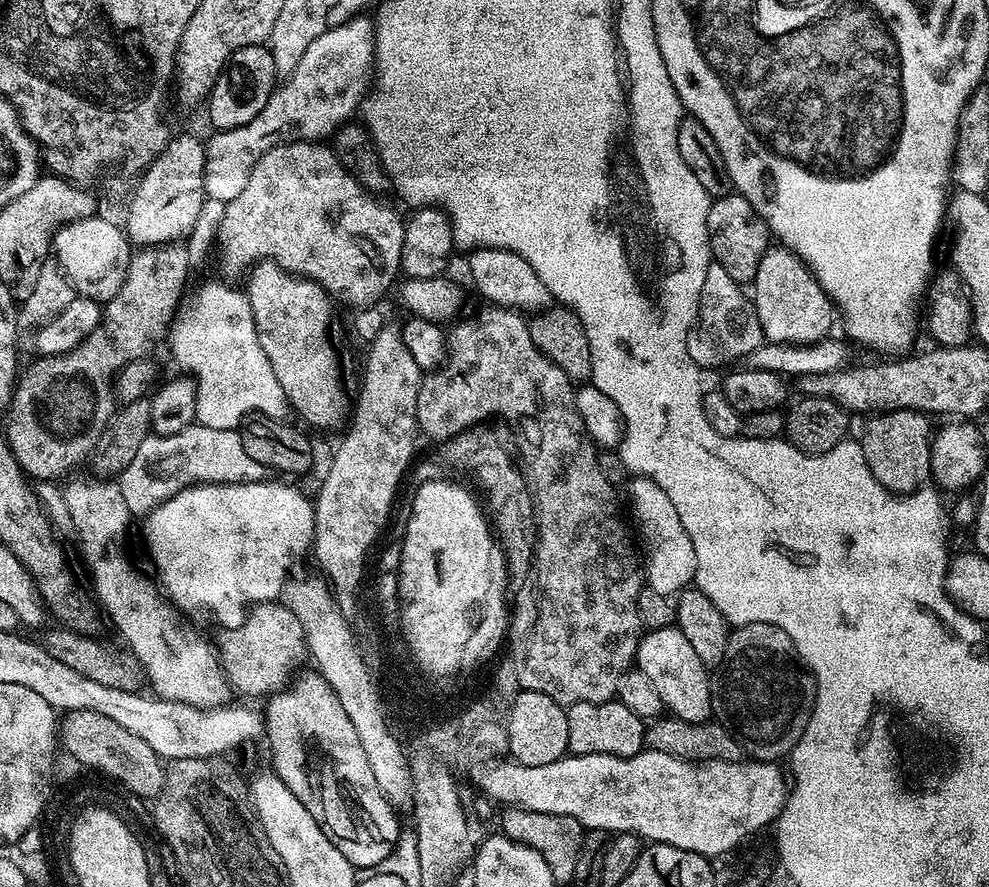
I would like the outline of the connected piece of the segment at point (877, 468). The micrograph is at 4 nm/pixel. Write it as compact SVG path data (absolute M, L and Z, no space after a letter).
M903 408L897 412L881 412L873 415L872 420L864 428L864 433L858 436L862 446L862 454L866 458L866 466L870 466L870 474L893 494L911 494L925 487L932 476L932 437L934 428L928 425L929 417L922 412L911 412Z

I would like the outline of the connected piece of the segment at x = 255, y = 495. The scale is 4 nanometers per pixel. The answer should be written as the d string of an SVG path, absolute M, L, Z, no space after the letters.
M202 483L199 486L193 486L182 490L168 499L162 505L147 515L146 522L146 542L153 562L162 574L164 582L163 587L173 602L173 605L181 611L194 610L196 608L206 608L210 610L224 628L239 628L244 623L247 606L254 603L267 603L275 601L280 592L283 593L286 588L284 579L288 576L288 567L292 564L292 555L300 552L304 547L313 543L312 535L316 525L316 510L311 499L308 500L296 488L291 488L288 484L270 484L263 483L241 483L241 484L218 484Z

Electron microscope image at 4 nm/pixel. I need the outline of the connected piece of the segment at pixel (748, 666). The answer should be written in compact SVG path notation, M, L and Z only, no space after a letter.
M766 622L739 625L739 627L729 635L728 645L724 651L724 657L722 658L720 665L715 669L710 683L712 686L713 717L715 717L720 725L739 742L741 749L743 749L749 757L758 760L771 761L773 758L780 758L776 756L782 755L783 752L784 755L791 753L793 746L798 742L798 738L802 738L802 730L806 730L808 719L812 713L812 707L816 701L816 679L814 679L812 673L808 671L804 661L801 660L798 650L794 646L794 642L790 642L790 634L786 634L786 630L782 630L778 626L767 624Z

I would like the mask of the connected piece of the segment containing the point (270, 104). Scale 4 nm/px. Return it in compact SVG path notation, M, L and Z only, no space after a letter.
M361 14L359 16L352 17L351 20L347 20L345 24L333 24L325 29L322 34L319 34L318 38L314 39L314 42L310 43L306 52L300 57L298 64L295 66L292 72L287 73L286 79L288 80L277 86L276 89L270 94L270 98L266 102L266 106L262 106L262 114L258 114L258 118L253 118L250 122L246 122L246 126L238 126L234 130L226 130L225 132L216 130L211 134L212 137L207 137L204 145L204 190L207 198L220 199L222 201L230 201L234 198L238 198L238 194L242 194L243 187L246 186L246 182L250 178L252 168L258 162L258 158L262 158L262 154L266 154L274 146L279 144L291 144L293 140L307 140L309 142L320 142L325 138L331 137L335 133L336 129L349 123L353 119L352 111L357 111L358 105L361 103L362 97L366 92L366 80L364 84L364 75L369 75L370 65L374 60L374 24L371 19L367 20L367 15Z

